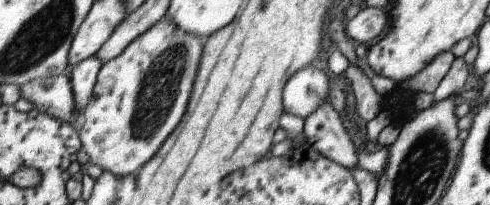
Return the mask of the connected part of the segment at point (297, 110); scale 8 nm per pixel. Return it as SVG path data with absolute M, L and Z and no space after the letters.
M306 67L294 73L282 89L282 109L284 113L305 119L327 99L328 77L316 69Z

